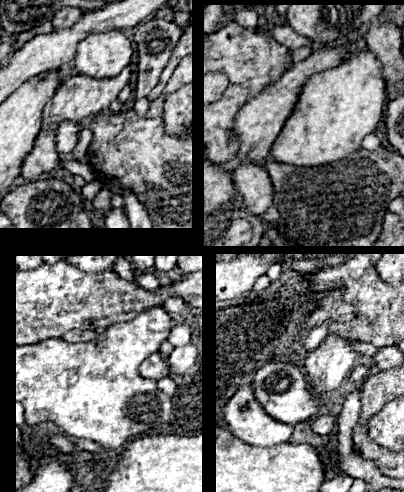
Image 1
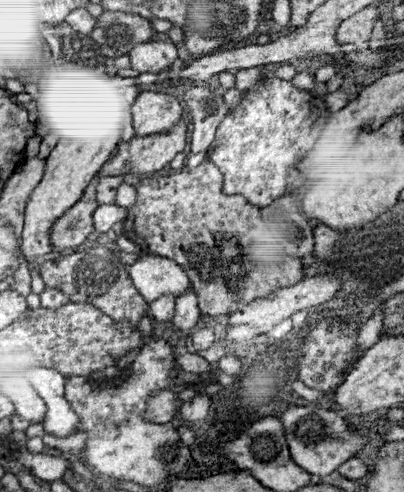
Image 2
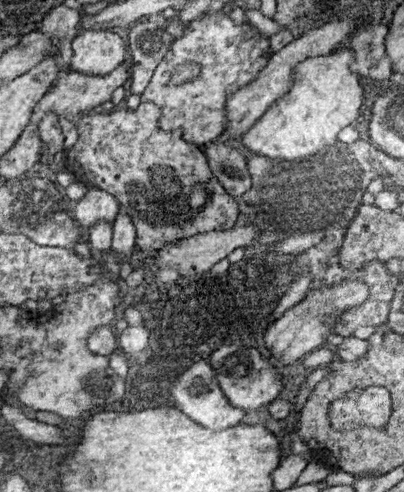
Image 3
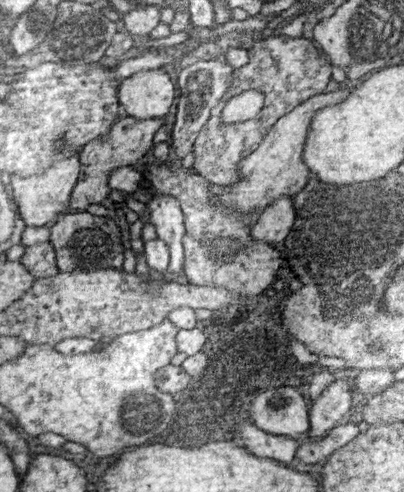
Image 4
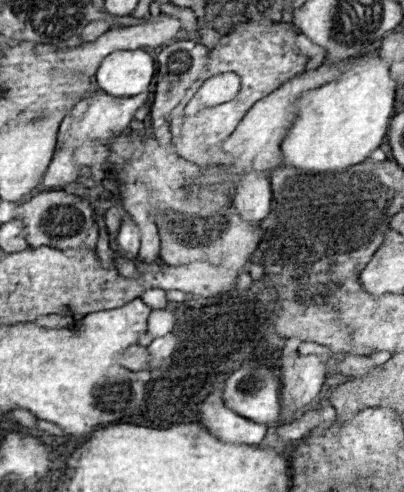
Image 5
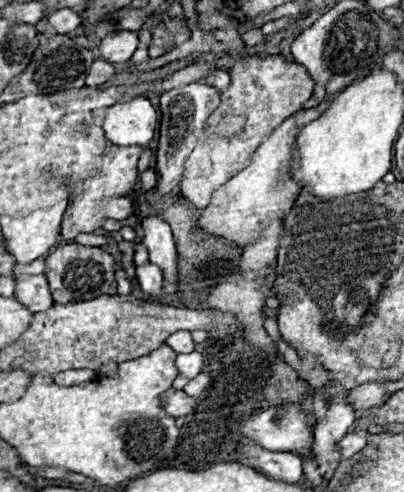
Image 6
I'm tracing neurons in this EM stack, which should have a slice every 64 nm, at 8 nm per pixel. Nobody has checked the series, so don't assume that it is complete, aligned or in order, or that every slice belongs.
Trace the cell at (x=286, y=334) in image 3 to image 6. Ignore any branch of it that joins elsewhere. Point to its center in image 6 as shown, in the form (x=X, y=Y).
(x=327, y=442)

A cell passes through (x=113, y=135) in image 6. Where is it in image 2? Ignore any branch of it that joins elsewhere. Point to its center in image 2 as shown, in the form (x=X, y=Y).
(x=154, y=114)

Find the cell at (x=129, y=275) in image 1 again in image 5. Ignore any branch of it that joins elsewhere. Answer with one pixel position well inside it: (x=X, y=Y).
(x=103, y=250)

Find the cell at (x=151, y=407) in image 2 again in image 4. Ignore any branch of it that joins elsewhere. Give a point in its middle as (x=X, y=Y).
(x=171, y=379)

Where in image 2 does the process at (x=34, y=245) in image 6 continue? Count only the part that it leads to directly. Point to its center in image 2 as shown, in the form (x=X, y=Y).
(x=77, y=160)

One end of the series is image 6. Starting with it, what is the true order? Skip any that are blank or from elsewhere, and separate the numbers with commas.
6, 4, 5, 1, 3, 2

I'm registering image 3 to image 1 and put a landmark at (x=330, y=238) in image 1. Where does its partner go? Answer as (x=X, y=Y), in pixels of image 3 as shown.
(x=303, y=227)

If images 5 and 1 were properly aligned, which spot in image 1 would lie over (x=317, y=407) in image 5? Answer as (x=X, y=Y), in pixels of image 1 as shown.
(x=343, y=401)

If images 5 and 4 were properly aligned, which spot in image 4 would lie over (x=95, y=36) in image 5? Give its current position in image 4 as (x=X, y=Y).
(x=116, y=58)

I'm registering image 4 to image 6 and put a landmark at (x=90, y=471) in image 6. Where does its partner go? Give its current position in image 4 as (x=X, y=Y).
(x=83, y=441)

